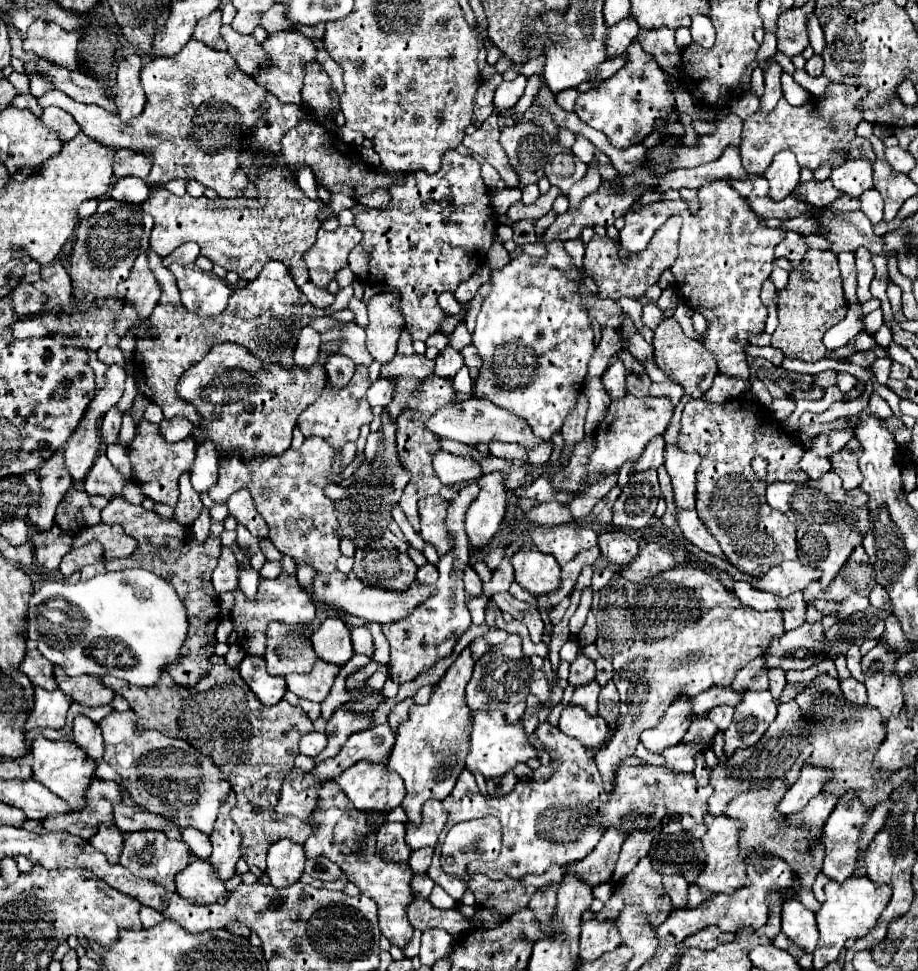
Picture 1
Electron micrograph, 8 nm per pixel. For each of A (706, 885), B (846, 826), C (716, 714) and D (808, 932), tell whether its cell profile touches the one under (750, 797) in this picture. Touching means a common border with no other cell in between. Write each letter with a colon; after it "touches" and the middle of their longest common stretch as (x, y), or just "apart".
A: touches (737, 839)
B: touches (823, 854)
C: apart
D: touches (805, 905)

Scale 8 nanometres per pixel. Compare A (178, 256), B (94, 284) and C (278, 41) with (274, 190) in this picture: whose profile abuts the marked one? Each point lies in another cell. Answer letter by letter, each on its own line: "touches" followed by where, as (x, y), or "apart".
A: touches (180, 245)
B: touches (152, 226)
C: touches (283, 101)

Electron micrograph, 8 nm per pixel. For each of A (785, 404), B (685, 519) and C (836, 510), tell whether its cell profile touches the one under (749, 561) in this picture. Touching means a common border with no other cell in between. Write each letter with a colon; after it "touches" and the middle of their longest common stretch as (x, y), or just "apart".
A: touches (772, 415)
B: touches (709, 531)
C: touches (784, 510)

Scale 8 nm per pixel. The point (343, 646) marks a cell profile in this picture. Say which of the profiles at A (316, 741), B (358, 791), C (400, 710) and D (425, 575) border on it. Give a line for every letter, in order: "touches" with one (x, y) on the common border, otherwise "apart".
A: apart
B: apart
C: apart
D: apart

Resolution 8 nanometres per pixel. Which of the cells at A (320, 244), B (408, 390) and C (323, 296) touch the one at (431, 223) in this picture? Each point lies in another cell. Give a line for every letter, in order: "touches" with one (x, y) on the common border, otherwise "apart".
A: touches (358, 242)
B: touches (408, 334)
C: apart

